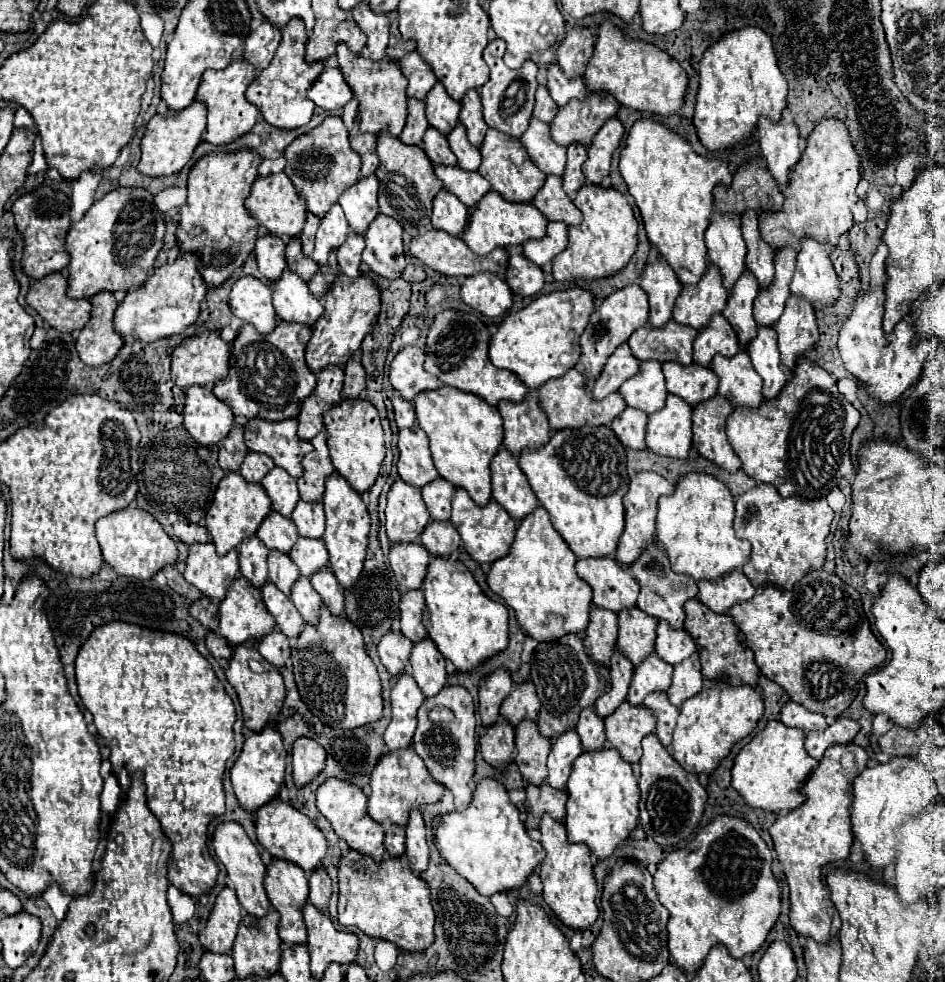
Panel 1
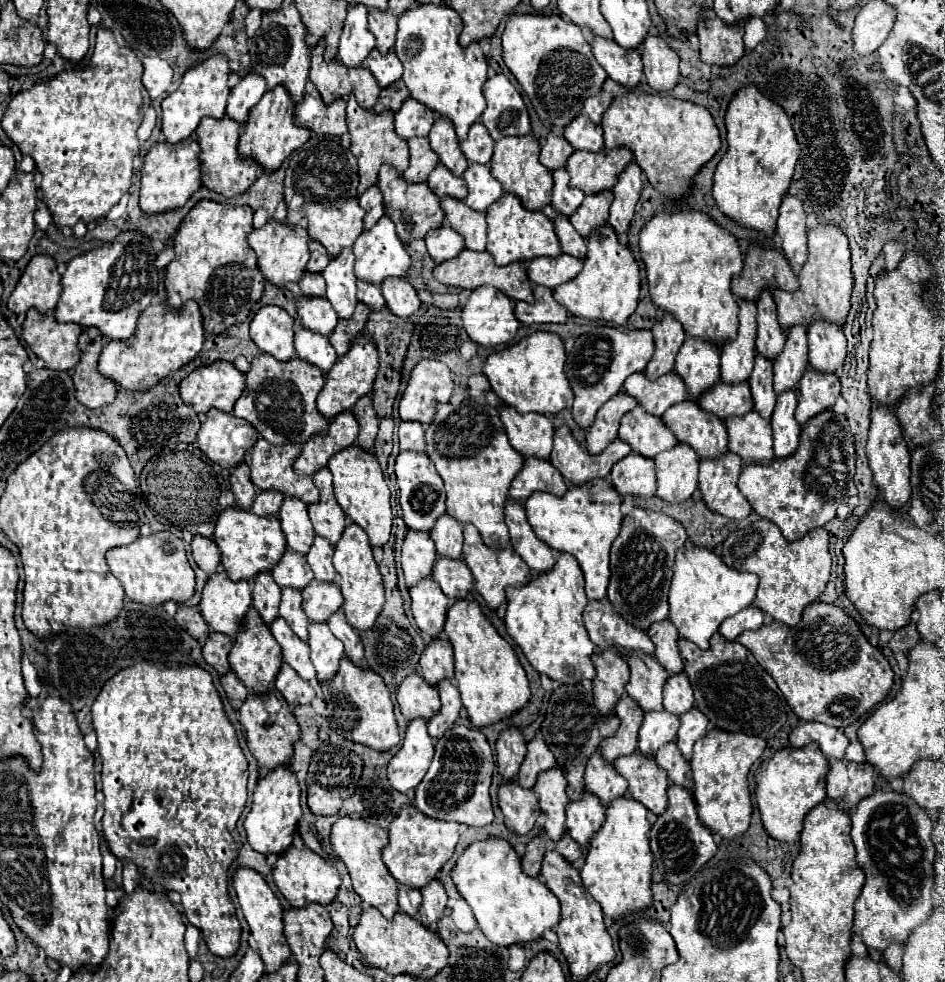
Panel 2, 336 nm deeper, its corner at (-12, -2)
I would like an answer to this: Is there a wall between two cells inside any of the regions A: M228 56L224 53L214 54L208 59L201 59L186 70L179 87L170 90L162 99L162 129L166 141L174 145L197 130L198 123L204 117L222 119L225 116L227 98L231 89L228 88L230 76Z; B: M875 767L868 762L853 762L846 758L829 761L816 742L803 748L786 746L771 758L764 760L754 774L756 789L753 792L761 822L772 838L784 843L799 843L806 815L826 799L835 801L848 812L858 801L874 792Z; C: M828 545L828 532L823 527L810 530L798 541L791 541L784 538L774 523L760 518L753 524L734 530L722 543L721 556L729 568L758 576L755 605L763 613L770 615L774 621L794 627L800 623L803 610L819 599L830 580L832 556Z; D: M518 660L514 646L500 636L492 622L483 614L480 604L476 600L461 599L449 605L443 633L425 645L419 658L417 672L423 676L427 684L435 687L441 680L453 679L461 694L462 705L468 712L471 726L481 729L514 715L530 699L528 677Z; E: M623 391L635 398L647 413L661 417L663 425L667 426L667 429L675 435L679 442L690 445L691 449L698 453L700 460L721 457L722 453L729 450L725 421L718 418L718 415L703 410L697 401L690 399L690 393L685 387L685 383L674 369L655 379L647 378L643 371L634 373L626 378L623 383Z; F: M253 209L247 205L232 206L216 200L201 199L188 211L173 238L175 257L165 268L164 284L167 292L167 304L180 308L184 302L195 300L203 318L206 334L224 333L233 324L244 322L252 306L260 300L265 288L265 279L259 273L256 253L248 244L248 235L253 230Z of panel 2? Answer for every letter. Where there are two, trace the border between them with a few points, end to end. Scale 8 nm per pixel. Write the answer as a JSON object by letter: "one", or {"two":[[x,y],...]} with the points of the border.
{"A":"one","B":{"two":[[830,762],[826,772],[825,789],[827,798]]},"C":"one","D":{"two":[[442,634],[453,648],[453,678]]},"E":{"two":[[689,399],[687,398],[673,404],[660,416]]},"F":"one"}

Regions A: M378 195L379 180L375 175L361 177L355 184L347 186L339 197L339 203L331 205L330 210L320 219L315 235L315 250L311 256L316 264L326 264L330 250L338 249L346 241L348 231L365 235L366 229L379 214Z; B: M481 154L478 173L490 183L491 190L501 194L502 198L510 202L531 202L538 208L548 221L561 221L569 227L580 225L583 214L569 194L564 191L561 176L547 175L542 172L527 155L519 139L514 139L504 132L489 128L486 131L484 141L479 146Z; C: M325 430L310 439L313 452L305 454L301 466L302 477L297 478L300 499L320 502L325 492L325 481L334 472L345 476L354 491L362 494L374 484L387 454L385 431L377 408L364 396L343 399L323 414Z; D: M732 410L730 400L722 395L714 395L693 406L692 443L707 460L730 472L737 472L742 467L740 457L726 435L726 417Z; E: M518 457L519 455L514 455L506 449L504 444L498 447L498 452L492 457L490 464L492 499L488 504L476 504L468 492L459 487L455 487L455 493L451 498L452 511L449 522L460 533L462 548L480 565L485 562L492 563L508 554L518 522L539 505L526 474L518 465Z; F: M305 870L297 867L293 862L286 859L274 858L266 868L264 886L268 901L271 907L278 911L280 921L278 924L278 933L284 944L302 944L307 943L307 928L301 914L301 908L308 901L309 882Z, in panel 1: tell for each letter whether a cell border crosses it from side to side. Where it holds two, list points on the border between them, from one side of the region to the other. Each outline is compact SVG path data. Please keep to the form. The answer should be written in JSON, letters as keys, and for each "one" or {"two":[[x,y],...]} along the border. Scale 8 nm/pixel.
{"A":{"two":[[339,202],[344,216],[350,229]]},"B":{"two":[[547,175],[533,196],[533,202]]},"C":{"two":[[325,430],[329,458],[335,471]]},"D":"one","E":{"two":[[492,499],[505,510],[517,522]]},"F":"one"}

